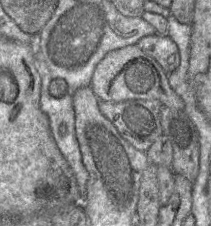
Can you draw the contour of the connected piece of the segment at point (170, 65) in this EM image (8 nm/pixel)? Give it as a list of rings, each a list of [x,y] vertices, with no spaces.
[[[158,33],[141,38],[138,47],[147,55],[154,58],[170,74],[175,71],[180,63],[179,49],[168,35]]]

